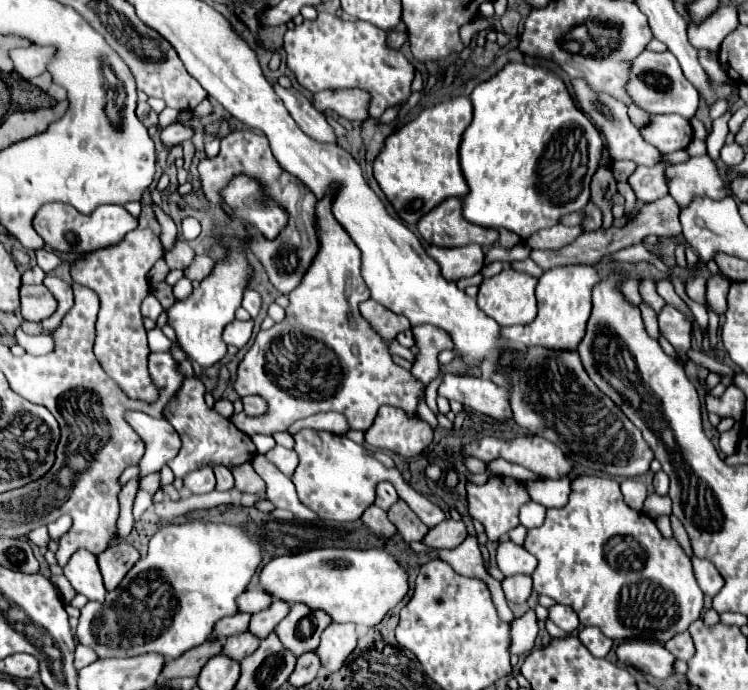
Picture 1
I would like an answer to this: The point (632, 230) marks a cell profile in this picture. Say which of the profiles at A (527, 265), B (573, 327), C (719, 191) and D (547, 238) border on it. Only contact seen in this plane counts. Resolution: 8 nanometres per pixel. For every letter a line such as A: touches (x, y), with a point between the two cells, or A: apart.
A: touches (536, 263)
B: touches (569, 265)
C: touches (674, 199)
D: touches (562, 248)

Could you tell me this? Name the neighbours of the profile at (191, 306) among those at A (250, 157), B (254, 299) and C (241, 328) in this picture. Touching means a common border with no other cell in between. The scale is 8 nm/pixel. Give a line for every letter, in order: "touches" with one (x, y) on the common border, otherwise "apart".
A: touches (262, 195)
B: touches (243, 295)
C: touches (222, 332)

